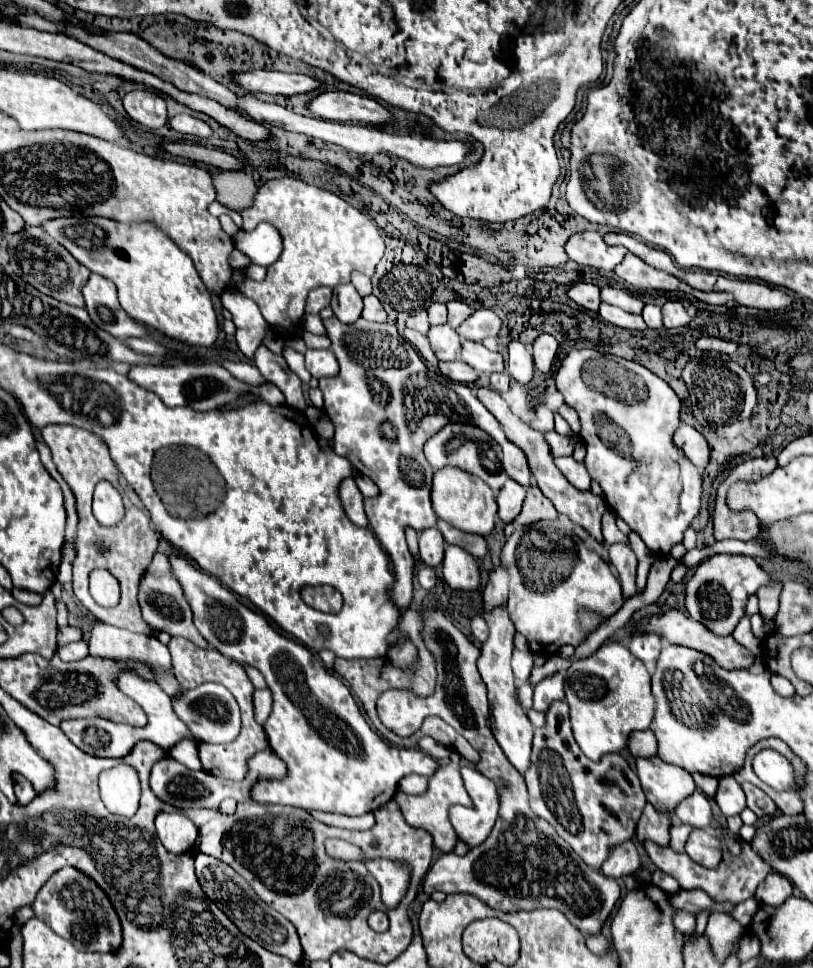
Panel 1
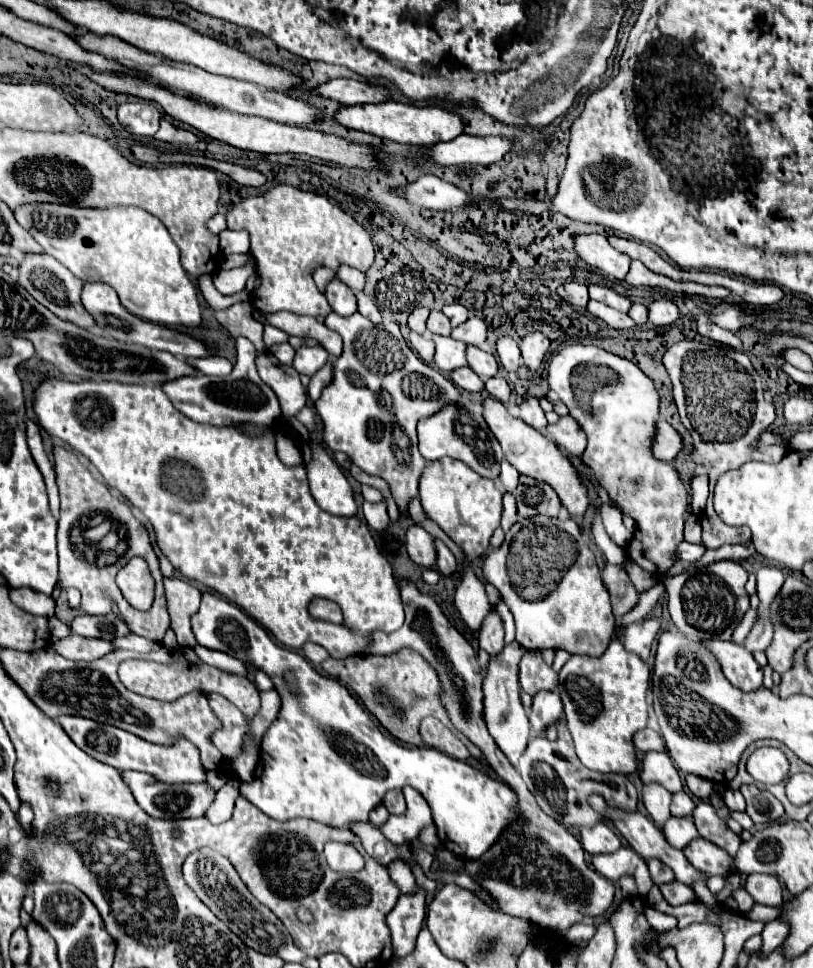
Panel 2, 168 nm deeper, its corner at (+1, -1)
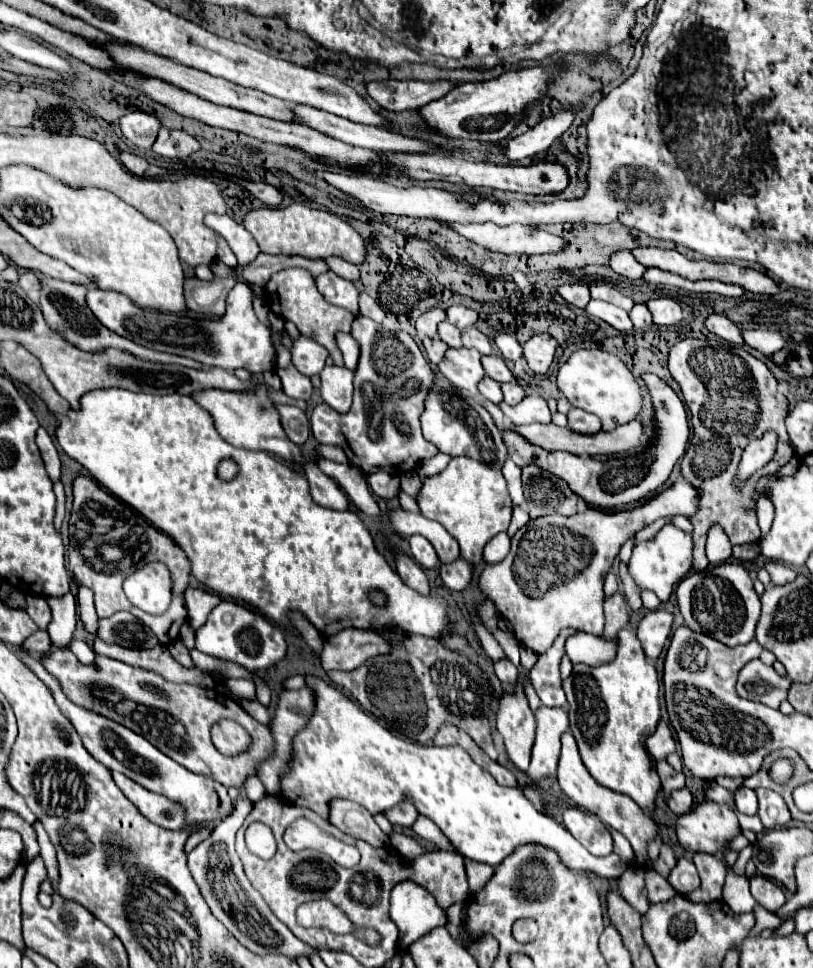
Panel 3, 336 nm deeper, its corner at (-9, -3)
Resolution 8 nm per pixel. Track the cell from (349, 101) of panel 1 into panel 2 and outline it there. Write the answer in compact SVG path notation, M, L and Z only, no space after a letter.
M379 103L379 105L353 105L353 107L341 107L337 111L337 121L345 127L359 129L373 133L377 137L385 137L397 143L411 143L411 145L435 145L441 141L451 141L457 135L463 133L463 119L459 113L449 111L441 105L407 105L407 103Z

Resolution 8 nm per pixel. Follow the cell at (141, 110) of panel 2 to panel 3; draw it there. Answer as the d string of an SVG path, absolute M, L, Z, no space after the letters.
M129 111L127 115L123 115L119 119L121 123L121 131L123 135L135 143L137 147L143 149L151 149L155 139L157 139L157 131L161 127L161 119L153 113L145 113L145 111Z

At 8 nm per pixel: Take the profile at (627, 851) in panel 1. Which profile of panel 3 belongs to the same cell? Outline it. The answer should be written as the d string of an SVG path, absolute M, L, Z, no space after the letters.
M569 807L563 811L563 825L593 855L609 855L613 851L611 831L591 813Z

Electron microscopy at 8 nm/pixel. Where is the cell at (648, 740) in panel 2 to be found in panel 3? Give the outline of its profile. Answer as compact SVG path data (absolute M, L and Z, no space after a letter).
M659 721L657 731L647 737L647 749L657 761L665 759L669 753L675 751L675 739L671 735L671 729L665 725L665 721Z

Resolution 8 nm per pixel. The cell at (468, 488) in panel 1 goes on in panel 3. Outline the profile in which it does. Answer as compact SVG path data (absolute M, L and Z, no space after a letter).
M455 457L439 475L423 479L417 503L423 517L441 523L457 539L463 559L473 565L483 563L485 543L497 533L507 531L513 511L513 503L501 471L489 469L487 465L471 461L469 457Z

